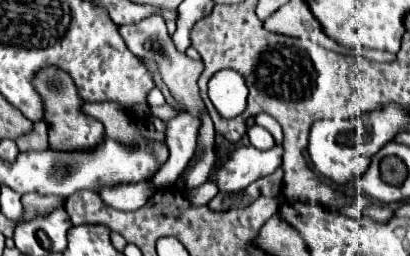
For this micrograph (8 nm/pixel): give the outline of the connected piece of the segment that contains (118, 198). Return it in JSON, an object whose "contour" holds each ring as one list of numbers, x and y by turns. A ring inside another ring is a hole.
{"contour":[[139,182,139,184,121,184,115,188,103,188,101,198,115,210,135,211,141,208,141,204,147,204,147,200,155,194,153,182]]}

